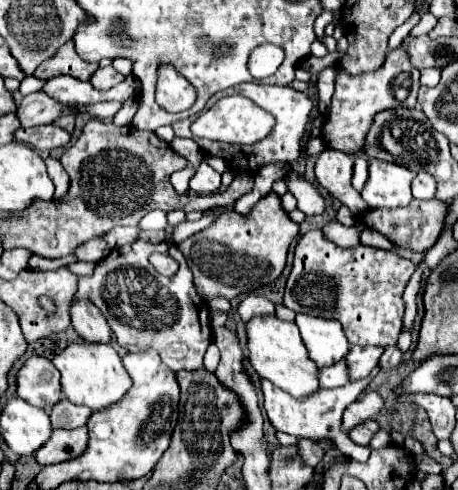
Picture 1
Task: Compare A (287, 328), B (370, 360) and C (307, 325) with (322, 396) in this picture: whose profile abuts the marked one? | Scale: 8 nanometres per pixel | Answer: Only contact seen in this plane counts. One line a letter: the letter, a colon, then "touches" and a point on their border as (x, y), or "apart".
A: touches (286, 391)
B: touches (357, 380)
C: apart

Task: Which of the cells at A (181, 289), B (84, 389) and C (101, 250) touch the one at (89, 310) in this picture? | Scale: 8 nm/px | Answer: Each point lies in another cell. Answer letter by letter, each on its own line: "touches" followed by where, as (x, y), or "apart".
A: touches (100, 310)
B: touches (95, 342)
C: apart

